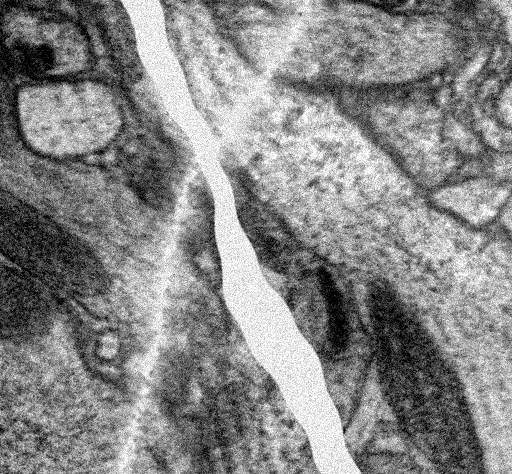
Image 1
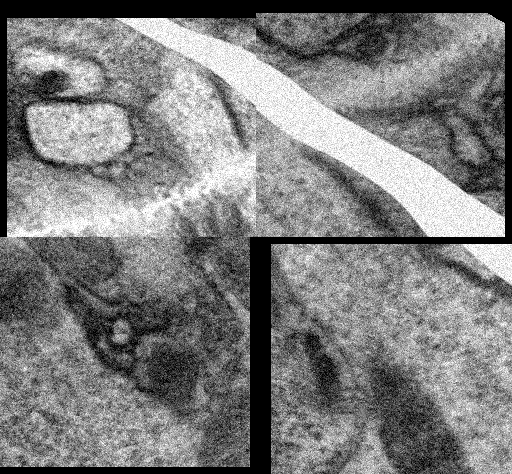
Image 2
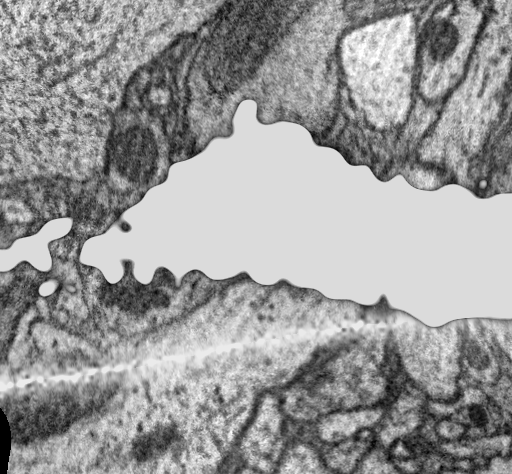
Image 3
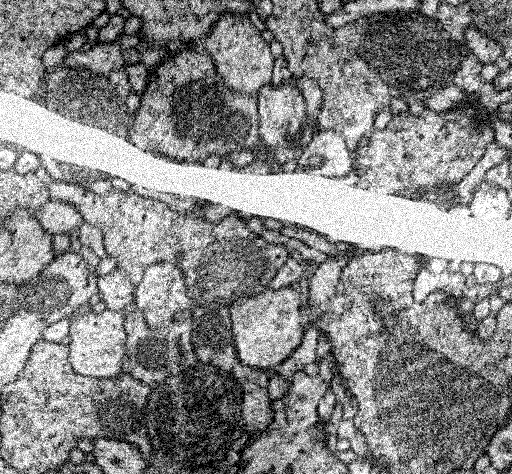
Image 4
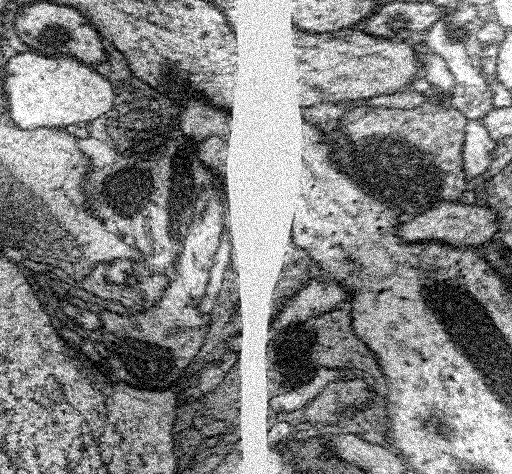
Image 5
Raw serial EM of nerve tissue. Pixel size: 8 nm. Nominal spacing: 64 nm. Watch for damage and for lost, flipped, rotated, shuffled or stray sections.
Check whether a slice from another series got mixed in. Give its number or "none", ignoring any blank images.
4

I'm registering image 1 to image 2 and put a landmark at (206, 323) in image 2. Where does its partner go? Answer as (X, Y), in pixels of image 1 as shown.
(199, 319)

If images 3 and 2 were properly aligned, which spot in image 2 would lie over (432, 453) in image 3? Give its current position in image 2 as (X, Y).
(498, 75)

